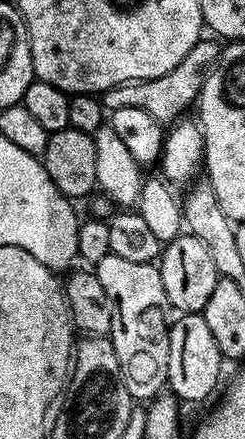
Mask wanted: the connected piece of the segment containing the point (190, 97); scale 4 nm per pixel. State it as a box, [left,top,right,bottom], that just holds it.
[101,40,221,128]

